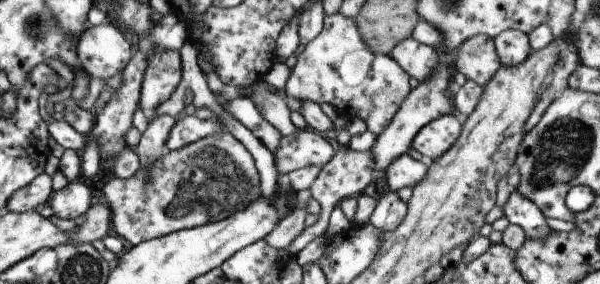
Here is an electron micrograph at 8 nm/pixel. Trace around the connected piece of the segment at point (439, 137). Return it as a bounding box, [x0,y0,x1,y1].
[411,114,461,162]

